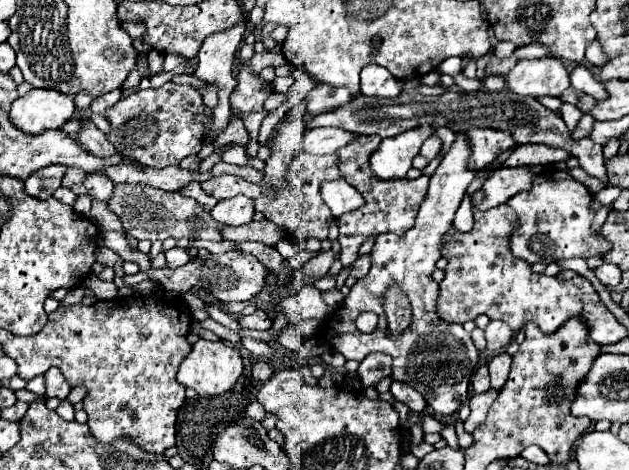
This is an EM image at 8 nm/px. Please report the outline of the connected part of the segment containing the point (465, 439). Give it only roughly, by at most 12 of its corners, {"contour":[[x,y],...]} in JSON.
{"contour":[[463,422],[455,424],[458,443],[467,449],[474,443],[472,434],[466,433]]}

